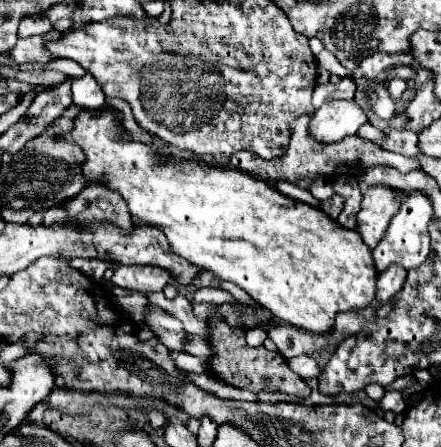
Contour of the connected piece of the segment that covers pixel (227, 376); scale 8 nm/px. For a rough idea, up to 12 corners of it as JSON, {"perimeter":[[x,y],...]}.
{"perimeter":[[211,320],[209,370],[251,392],[309,396],[279,352]]}

